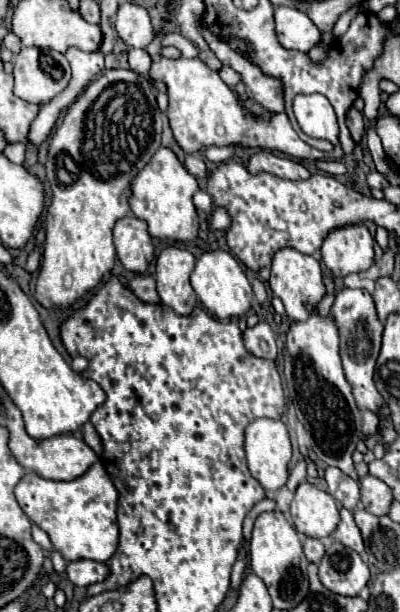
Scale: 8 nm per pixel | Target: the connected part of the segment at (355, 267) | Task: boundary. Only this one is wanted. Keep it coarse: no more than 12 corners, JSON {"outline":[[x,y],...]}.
{"outline":[[364,224],[332,230],[322,262],[334,278],[374,262]]}

